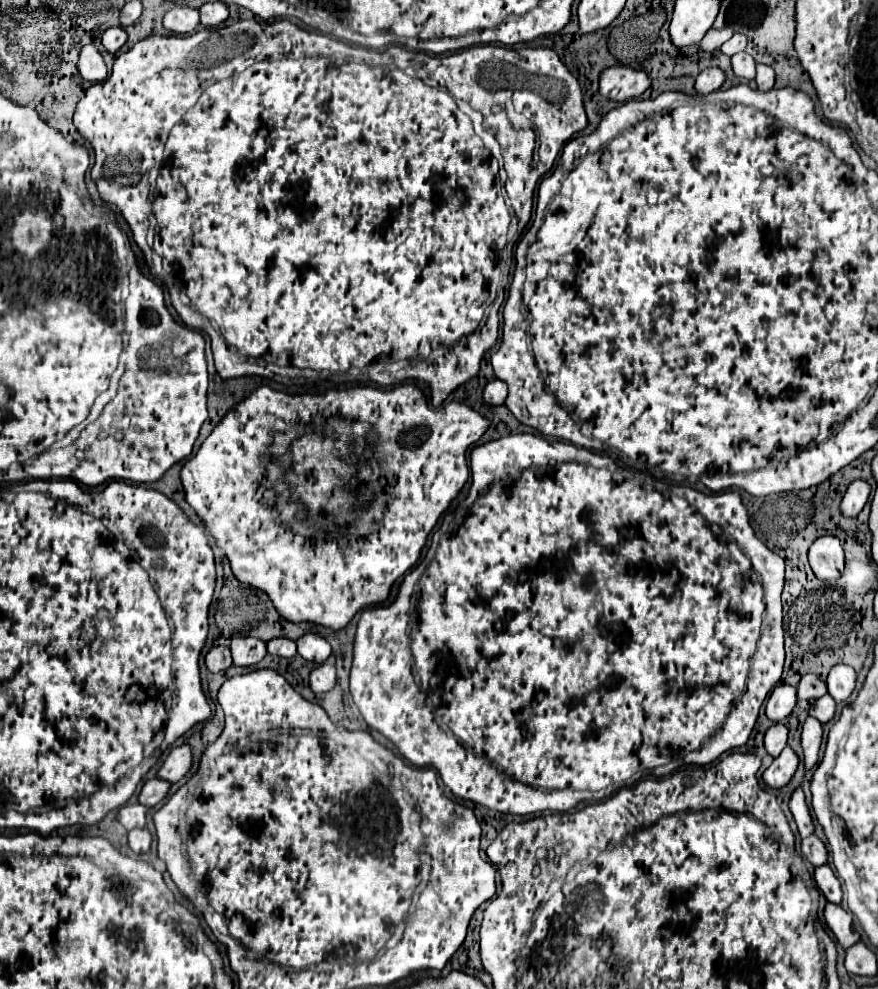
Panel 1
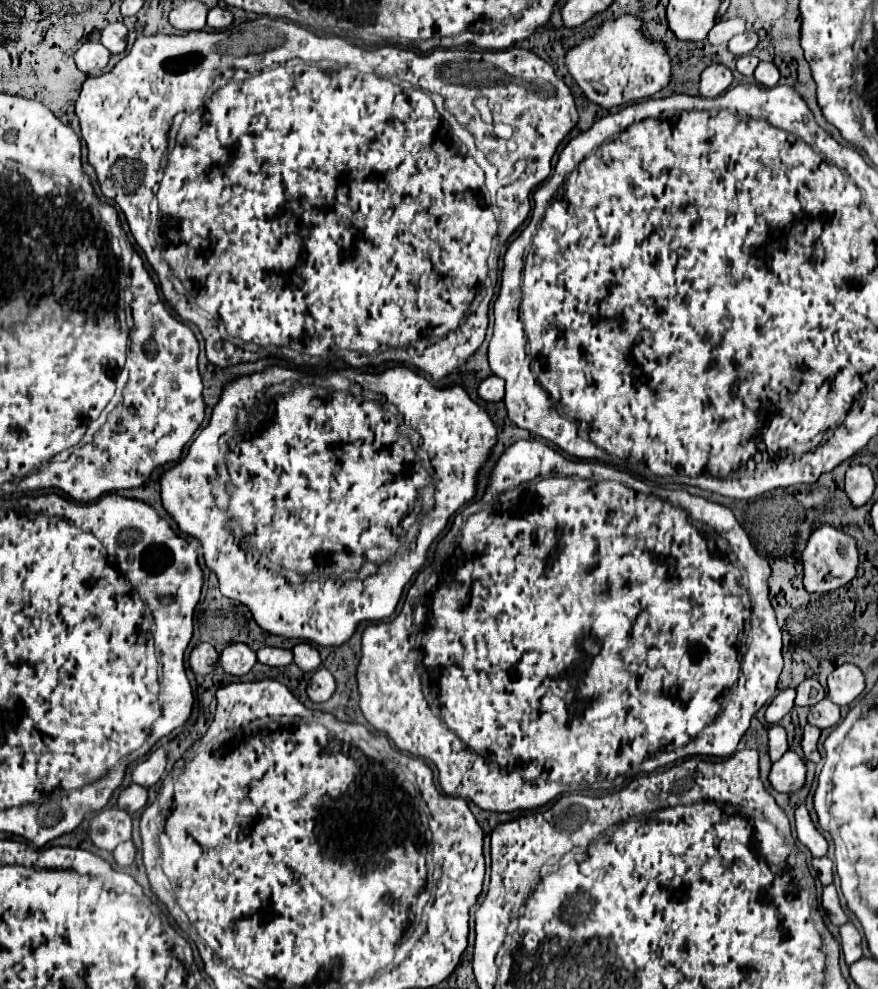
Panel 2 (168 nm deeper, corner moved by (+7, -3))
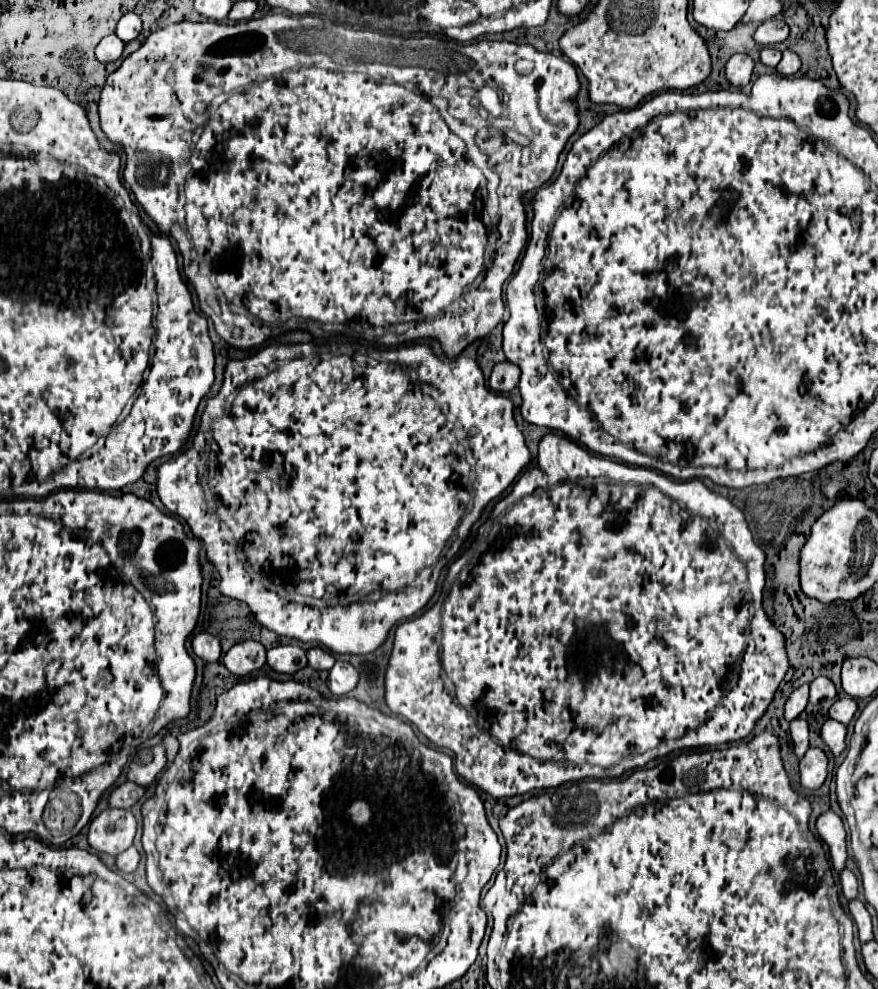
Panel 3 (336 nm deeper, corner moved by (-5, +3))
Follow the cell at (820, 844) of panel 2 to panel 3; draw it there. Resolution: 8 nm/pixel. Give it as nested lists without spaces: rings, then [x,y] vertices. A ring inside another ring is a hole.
[[[832,810],[820,814],[816,820],[816,830],[818,830],[820,838],[828,844],[828,854],[830,854],[832,866],[838,872],[844,870],[848,854],[846,854],[846,832],[844,832],[840,816],[836,816]]]

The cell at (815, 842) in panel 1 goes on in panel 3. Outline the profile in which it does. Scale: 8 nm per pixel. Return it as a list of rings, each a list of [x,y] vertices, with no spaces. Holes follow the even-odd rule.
[[[844,868],[844,872],[840,872],[840,884],[842,884],[842,892],[844,896],[850,900],[850,898],[856,898],[856,892],[858,892],[858,882],[856,882],[856,876]]]

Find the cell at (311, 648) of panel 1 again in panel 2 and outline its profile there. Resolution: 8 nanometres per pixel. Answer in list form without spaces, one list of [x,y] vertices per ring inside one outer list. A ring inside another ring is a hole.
[[[304,642],[296,644],[292,648],[292,654],[294,654],[294,664],[304,672],[314,672],[320,666],[320,654],[310,644],[304,644]]]

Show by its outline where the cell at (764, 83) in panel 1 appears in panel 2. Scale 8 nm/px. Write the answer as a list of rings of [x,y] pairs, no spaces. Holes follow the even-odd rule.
[[[760,62],[756,72],[754,72],[754,78],[756,78],[756,82],[760,82],[760,84],[770,88],[770,86],[778,84],[780,72],[778,72],[778,68],[772,62]]]

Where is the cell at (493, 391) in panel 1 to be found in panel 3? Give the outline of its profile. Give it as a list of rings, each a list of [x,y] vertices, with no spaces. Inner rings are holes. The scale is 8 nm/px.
[[[502,362],[496,364],[490,376],[490,388],[496,392],[510,392],[512,388],[518,386],[518,378],[520,378],[520,368],[510,364],[510,362]]]

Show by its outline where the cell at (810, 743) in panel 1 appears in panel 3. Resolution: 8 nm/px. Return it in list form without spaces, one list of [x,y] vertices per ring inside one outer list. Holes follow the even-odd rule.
[[[826,720],[824,726],[822,726],[820,736],[822,736],[824,744],[830,748],[830,752],[834,756],[838,756],[846,746],[846,742],[844,742],[846,740],[846,726],[836,722],[836,720]]]

